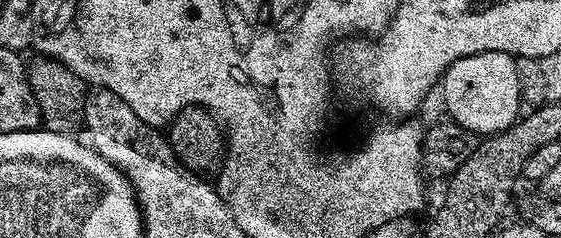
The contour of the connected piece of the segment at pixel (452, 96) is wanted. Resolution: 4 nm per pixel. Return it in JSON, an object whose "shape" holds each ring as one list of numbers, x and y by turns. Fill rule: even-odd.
{"shape":[[484,51,456,59,442,74,440,90,449,120,475,135,503,133,520,116,524,102,514,58,500,51],[482,133,482,134,481,134]]}

